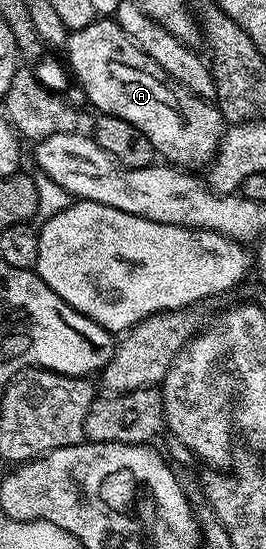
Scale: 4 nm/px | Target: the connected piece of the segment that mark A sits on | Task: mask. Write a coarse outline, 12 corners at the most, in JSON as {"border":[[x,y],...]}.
{"border":[[98,17],[64,59],[95,112],[205,168],[224,120]]}

